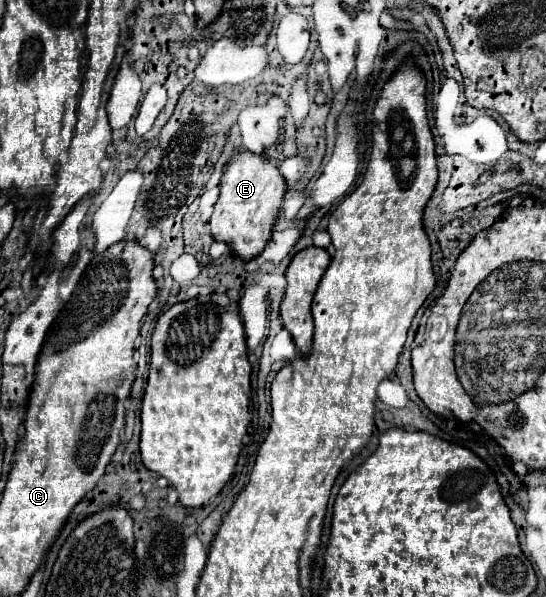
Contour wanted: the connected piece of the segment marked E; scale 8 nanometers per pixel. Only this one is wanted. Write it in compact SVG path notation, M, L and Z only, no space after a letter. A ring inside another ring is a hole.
M237 151L235 159L227 165L227 171L223 173L219 187L221 195L209 219L213 239L227 243L229 249L243 261L257 259L271 239L281 201L287 193L277 165L251 151Z

